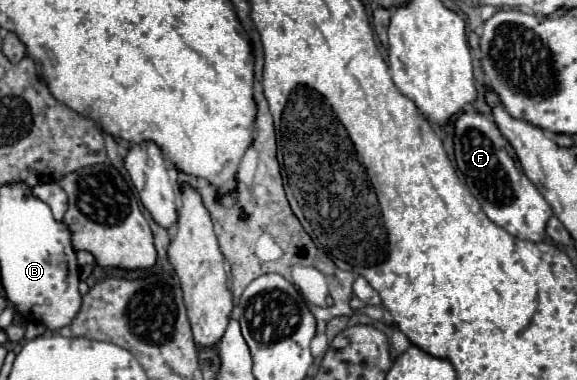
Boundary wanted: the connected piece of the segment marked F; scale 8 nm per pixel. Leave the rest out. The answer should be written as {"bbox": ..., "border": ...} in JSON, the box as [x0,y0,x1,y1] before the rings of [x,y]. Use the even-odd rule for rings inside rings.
{"bbox":[455,112,553,242],"border":[[[463,112],[455,120],[455,160],[465,176],[465,184],[479,200],[483,212],[497,226],[505,228],[511,236],[541,242],[545,236],[547,220],[553,216],[551,206],[545,202],[535,184],[517,166],[515,154],[507,138],[499,132],[495,120],[479,112]]]}

